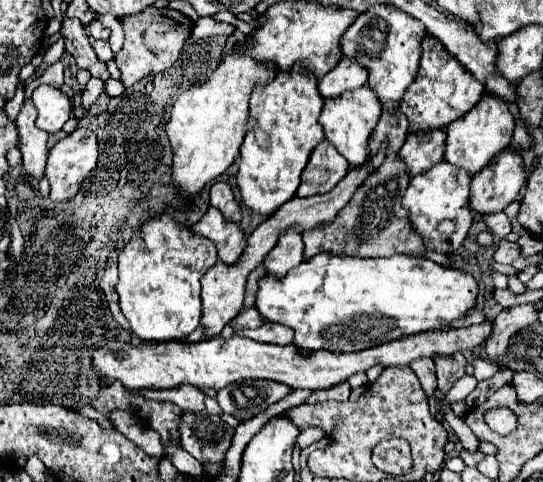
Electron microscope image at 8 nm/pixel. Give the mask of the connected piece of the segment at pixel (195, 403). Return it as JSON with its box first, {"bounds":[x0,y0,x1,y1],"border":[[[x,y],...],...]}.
{"bounds":[142,385,206,413],"border":[[[180,385],[178,389],[166,389],[166,393],[142,393],[142,395],[158,401],[174,401],[180,409],[186,409],[192,413],[202,413],[206,409],[204,407],[206,395],[194,385]]]}

